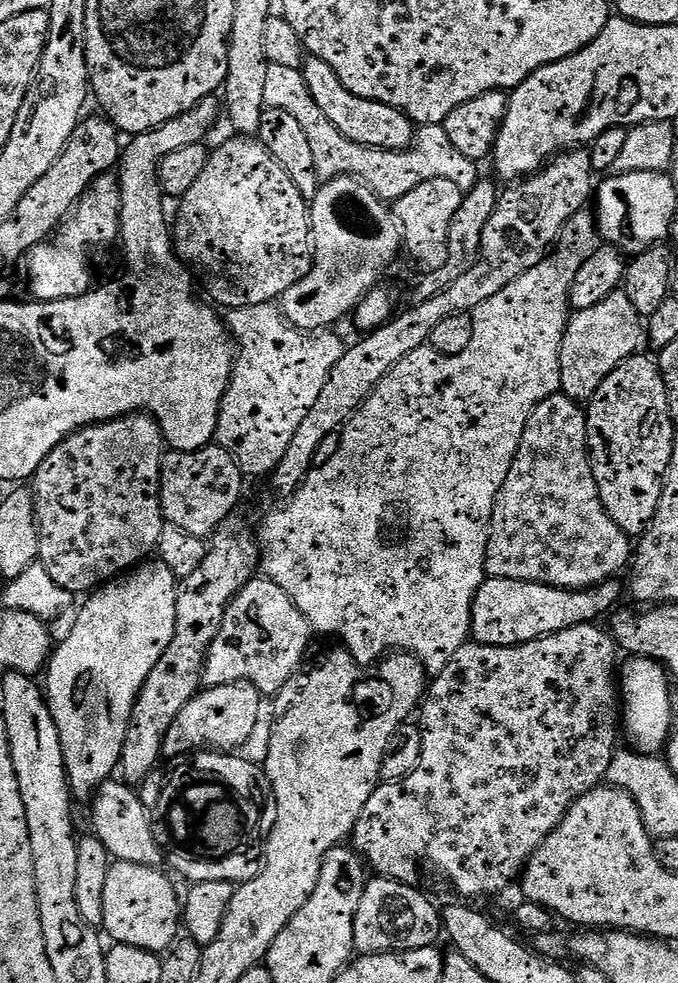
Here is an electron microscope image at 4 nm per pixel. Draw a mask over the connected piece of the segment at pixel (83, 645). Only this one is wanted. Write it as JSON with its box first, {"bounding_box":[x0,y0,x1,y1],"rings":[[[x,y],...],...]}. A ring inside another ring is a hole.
{"bounding_box":[44,560,178,801],"rings":[[[148,560],[128,575],[93,591],[66,638],[55,647],[46,665],[44,693],[58,726],[68,785],[77,801],[87,801],[119,769],[129,720],[146,678],[170,646],[177,624],[178,578],[163,560]]]}

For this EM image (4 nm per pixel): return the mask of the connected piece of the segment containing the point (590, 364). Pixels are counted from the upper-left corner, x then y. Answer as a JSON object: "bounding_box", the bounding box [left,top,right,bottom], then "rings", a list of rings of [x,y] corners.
{"bounding_box":[560,290,646,402],"rings":[[[617,290],[614,294],[606,294],[602,302],[590,306],[590,310],[581,312],[573,311],[568,318],[568,325],[562,338],[562,350],[560,351],[560,392],[577,402],[587,402],[592,399],[592,395],[602,386],[614,369],[626,362],[626,358],[637,355],[641,351],[640,343],[643,345],[646,340],[646,324],[634,310],[634,302],[622,290]]]}

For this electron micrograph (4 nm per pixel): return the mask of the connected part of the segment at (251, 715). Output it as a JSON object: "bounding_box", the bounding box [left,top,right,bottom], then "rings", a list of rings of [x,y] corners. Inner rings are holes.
{"bounding_box":[163,680,262,758],"rings":[[[245,680],[204,688],[182,706],[175,722],[176,740],[164,740],[163,755],[184,758],[197,750],[236,750],[255,734],[260,724],[260,700],[262,693]]]}

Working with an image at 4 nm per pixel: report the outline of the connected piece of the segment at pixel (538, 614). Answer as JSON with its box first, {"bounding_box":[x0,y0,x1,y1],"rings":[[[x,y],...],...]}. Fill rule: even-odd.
{"bounding_box":[471,578,621,646],"rings":[[[510,578],[485,579],[474,598],[471,639],[486,646],[514,646],[570,630],[570,626],[597,623],[599,616],[607,617],[621,603],[620,582],[613,578],[592,588],[574,589]]]}

